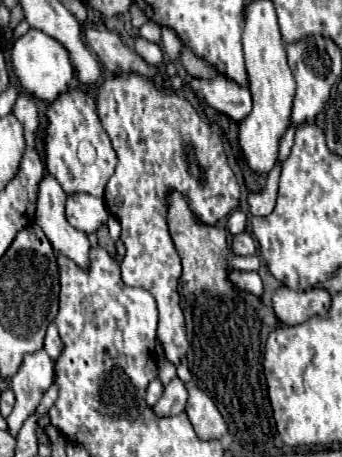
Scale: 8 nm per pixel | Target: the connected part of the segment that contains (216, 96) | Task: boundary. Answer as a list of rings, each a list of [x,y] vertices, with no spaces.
[[[214,76],[210,80],[192,78],[190,88],[198,100],[210,104],[212,108],[230,116],[236,122],[240,122],[240,118],[244,118],[244,114],[252,110],[250,90],[236,86],[236,82],[224,76]]]

